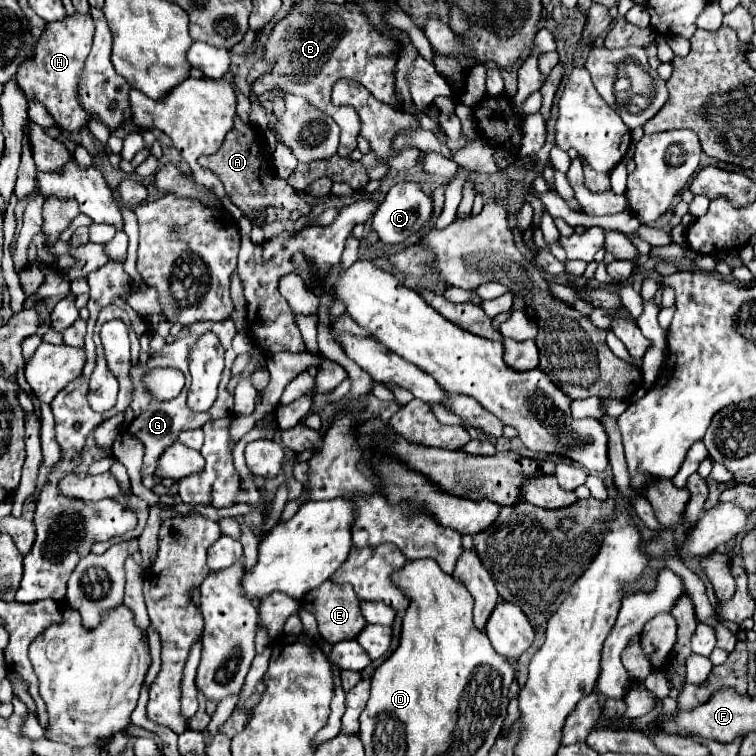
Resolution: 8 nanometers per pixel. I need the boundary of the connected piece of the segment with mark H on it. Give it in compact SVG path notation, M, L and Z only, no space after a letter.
M74 12L60 22L50 22L36 46L36 58L32 62L24 62L18 70L18 84L24 94L40 100L56 120L56 126L70 134L78 134L86 124L86 112L78 104L76 86L92 46L92 36L94 20L88 12Z

